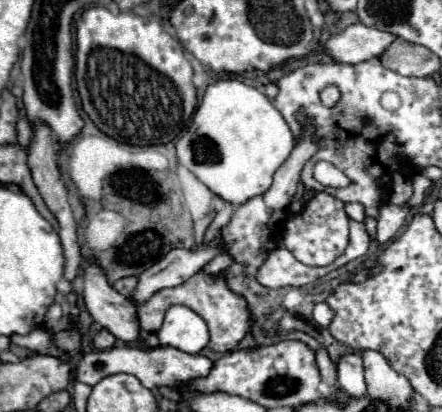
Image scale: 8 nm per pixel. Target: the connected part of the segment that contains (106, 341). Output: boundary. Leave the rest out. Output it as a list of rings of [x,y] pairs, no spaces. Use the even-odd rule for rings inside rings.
[[[100,330],[96,336],[94,336],[94,348],[96,350],[108,350],[108,348],[112,348],[114,346],[114,342],[116,342],[116,336],[110,332],[110,330]]]

